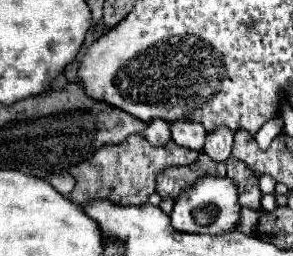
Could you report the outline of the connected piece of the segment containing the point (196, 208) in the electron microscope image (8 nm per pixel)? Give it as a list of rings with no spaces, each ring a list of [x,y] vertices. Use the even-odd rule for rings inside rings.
[[[200,177],[200,181],[194,181],[194,185],[188,185],[182,195],[174,199],[174,209],[170,213],[172,227],[182,233],[198,233],[198,235],[222,235],[222,233],[232,233],[240,225],[240,203],[238,203],[238,187],[230,177]],[[206,205],[216,205],[218,213],[214,221],[202,223],[200,213]]]

